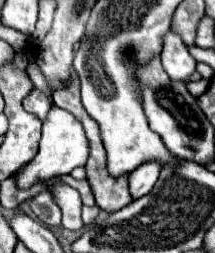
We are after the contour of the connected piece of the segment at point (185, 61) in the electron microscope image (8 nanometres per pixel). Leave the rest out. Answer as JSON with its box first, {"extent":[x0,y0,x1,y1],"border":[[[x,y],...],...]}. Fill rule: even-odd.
{"extent":[162,32,196,82],"border":[[[174,32],[164,36],[162,66],[166,74],[176,82],[188,82],[188,78],[196,72],[196,60],[190,56],[188,46]]]}

